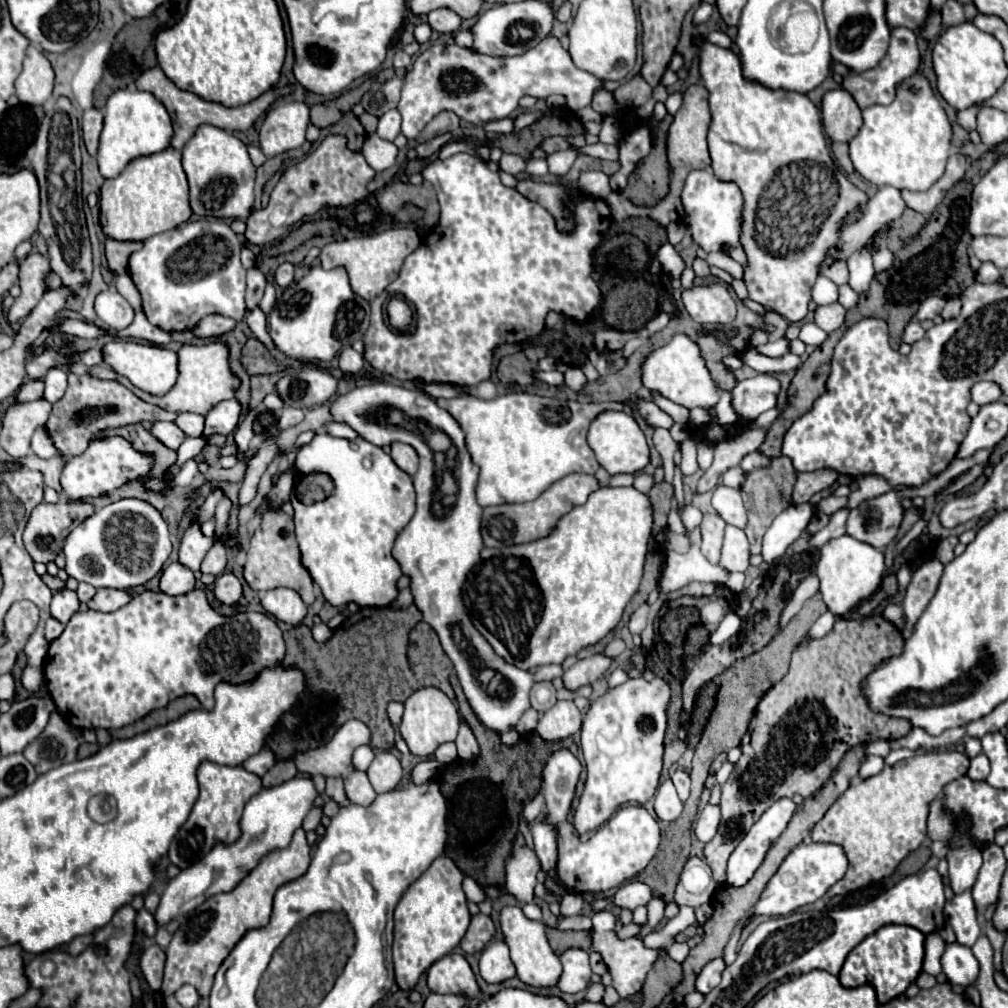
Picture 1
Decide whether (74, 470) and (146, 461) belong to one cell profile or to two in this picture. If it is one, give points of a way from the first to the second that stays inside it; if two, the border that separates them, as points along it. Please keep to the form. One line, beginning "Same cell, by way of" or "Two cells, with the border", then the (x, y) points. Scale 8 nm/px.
Same cell, by way of (114, 449), (127, 454)

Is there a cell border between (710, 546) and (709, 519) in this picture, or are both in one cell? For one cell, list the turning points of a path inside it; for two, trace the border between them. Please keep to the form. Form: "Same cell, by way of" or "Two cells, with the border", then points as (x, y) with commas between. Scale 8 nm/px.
Same cell, by way of (706, 533)

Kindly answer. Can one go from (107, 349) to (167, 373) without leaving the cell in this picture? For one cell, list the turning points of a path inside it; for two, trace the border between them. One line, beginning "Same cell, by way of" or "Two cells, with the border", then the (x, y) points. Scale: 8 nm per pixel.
Same cell, by way of (137, 359)

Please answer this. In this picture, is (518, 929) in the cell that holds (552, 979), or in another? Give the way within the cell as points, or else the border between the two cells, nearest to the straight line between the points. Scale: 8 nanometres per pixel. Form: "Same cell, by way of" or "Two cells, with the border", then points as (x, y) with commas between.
Same cell, by way of (530, 938)

